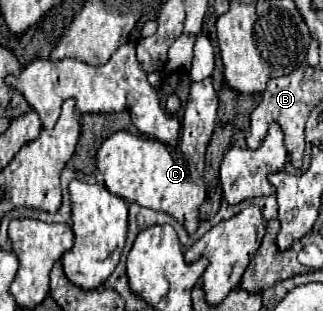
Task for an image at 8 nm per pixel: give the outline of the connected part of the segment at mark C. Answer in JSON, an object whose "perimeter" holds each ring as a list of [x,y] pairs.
{"perimeter":[[[211,78],[191,84],[187,100],[187,122],[181,122],[179,142],[175,148],[155,140],[139,138],[129,132],[119,132],[107,138],[97,150],[97,170],[103,174],[105,188],[123,198],[125,202],[135,202],[143,208],[159,210],[171,214],[187,234],[193,234],[199,224],[199,206],[205,200],[205,148],[217,124],[217,94],[213,90]]]}

